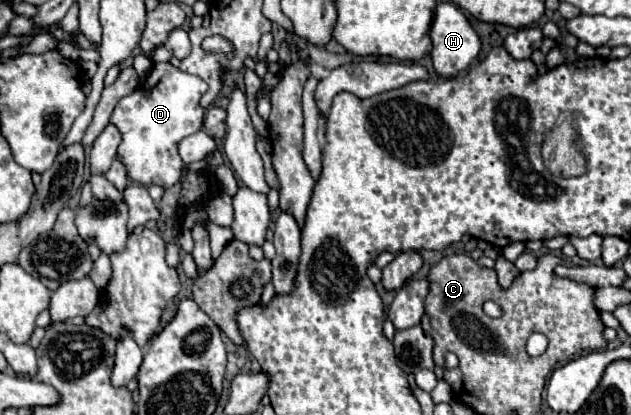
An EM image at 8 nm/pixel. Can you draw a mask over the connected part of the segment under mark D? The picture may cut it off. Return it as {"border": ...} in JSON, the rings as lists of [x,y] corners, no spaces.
{"border":[[[169,62],[155,64],[139,88],[115,106],[111,124],[115,124],[123,134],[117,154],[121,156],[133,182],[143,186],[157,184],[161,188],[169,188],[179,182],[183,160],[177,152],[177,144],[185,136],[201,130],[203,108],[199,106],[199,98],[205,90],[207,84],[201,78],[181,72]]]}

